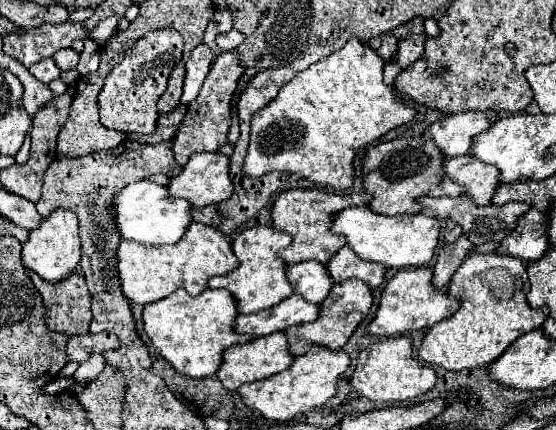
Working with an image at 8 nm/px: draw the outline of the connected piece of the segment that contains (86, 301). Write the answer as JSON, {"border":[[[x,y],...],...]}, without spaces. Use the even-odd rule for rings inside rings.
{"border":[[[27,270],[35,288],[39,290],[45,306],[45,322],[49,330],[63,334],[87,334],[91,322],[91,294],[85,278],[71,274],[53,284]]]}

